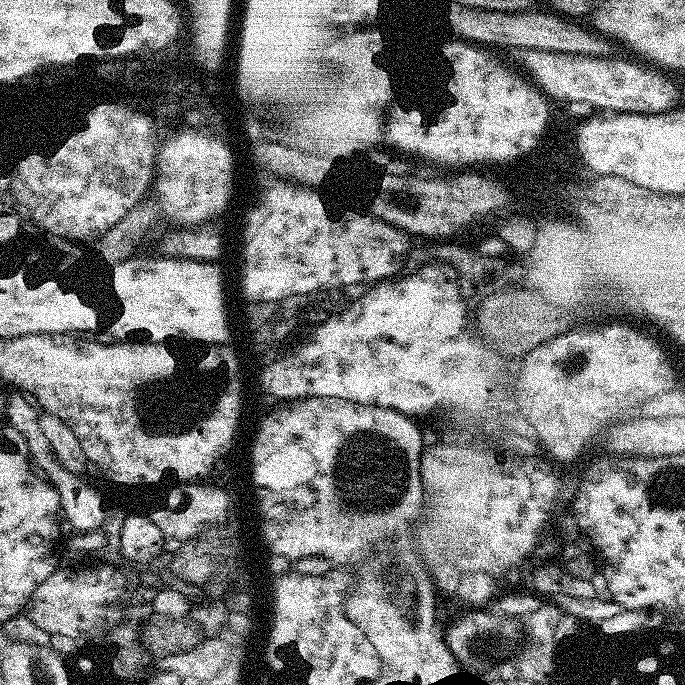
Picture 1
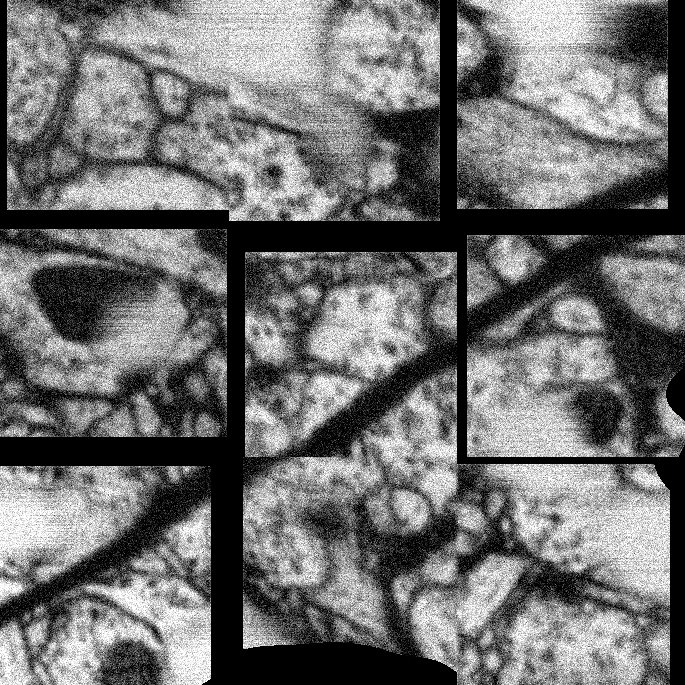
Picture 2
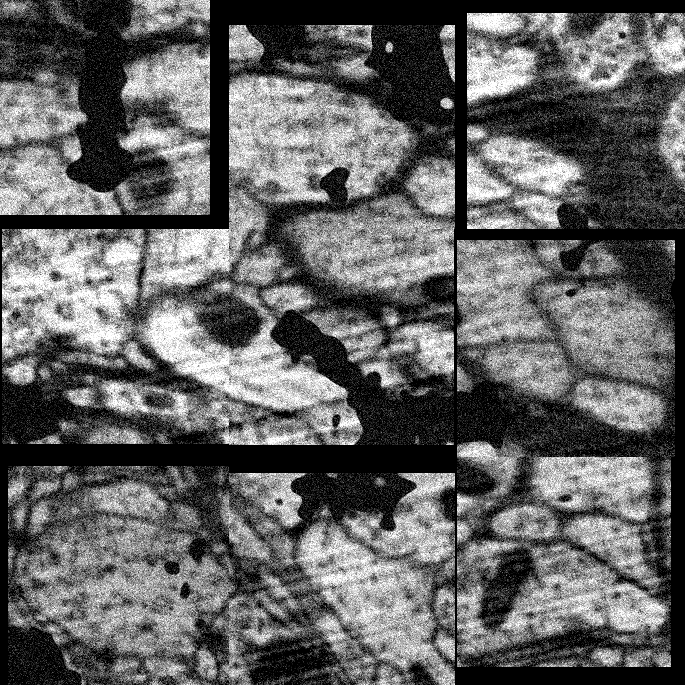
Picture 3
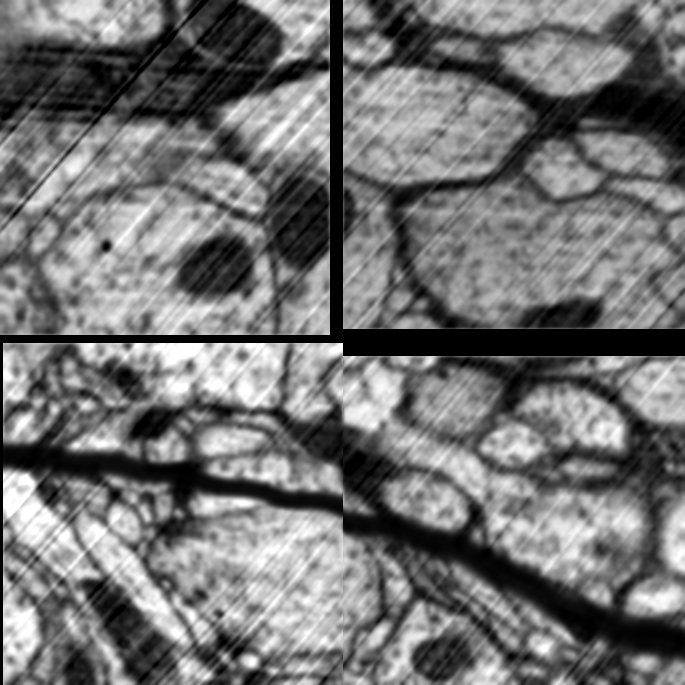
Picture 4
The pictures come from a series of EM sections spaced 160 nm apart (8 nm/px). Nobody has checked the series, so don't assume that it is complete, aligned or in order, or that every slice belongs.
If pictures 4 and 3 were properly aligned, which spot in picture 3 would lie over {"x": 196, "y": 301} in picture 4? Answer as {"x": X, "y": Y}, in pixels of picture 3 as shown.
{"x": 66, "y": 263}

